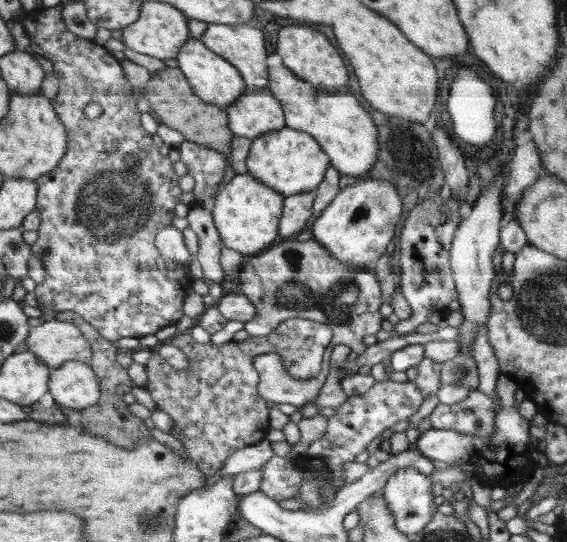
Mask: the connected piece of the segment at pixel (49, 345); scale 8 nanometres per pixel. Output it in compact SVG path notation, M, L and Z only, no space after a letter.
M56 319L32 327L32 332L27 336L25 350L42 358L52 369L68 361L88 364L94 360L91 344L84 338L79 327L72 322Z

